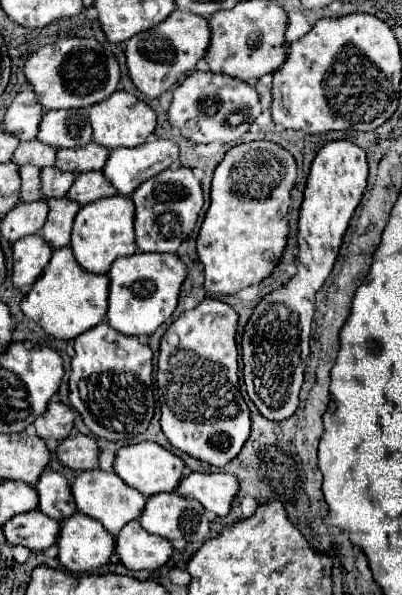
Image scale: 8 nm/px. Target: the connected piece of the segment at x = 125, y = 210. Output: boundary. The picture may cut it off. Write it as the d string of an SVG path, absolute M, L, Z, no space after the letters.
M115 195L107 199L93 201L77 213L71 231L71 249L77 263L95 275L105 275L111 263L119 257L127 257L137 251L135 247L135 233L133 233L133 201L131 197Z

